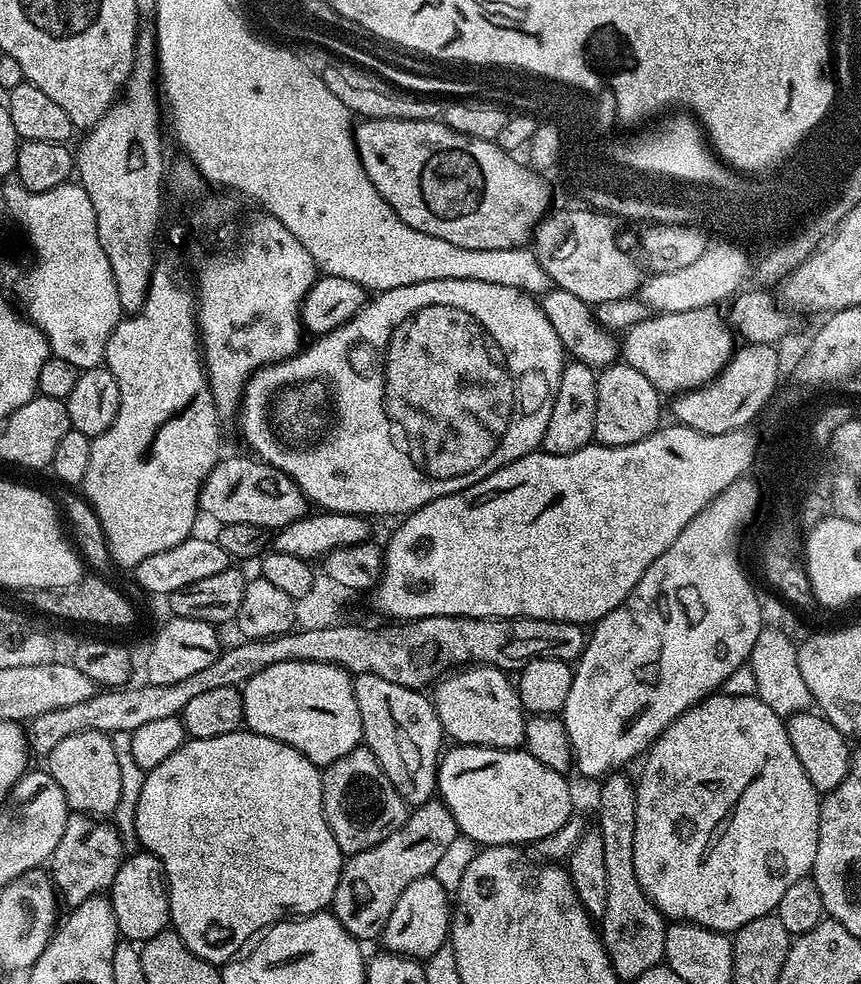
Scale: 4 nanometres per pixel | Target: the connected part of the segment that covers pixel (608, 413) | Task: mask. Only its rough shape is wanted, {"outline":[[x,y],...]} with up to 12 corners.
{"outline":[[634,366],[596,377],[595,443],[630,446],[661,427],[662,393]]}

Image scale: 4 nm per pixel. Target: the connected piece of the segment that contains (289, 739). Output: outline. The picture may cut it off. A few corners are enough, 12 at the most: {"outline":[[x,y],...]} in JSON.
{"outline":[[274,662],[242,686],[247,731],[317,766],[364,739],[353,673]]}

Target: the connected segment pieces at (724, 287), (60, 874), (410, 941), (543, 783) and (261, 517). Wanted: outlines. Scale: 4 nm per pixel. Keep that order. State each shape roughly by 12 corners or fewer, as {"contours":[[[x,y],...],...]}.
{"contours":[[[712,244],[682,270],[641,283],[653,313],[720,306],[741,291],[748,256]],[[72,812],[50,861],[69,909],[107,893],[124,859],[104,818]],[[433,875],[394,902],[383,947],[426,961],[449,943],[450,893]],[[461,744],[438,799],[477,846],[532,846],[574,816],[565,773]],[[223,457],[199,509],[226,525],[279,530],[307,496],[256,458]]]}

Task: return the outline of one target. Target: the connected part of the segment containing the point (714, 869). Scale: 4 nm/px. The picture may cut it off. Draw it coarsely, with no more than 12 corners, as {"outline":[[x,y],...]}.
{"outline":[[755,694],[646,753],[634,870],[734,934],[811,873],[822,796]]}

